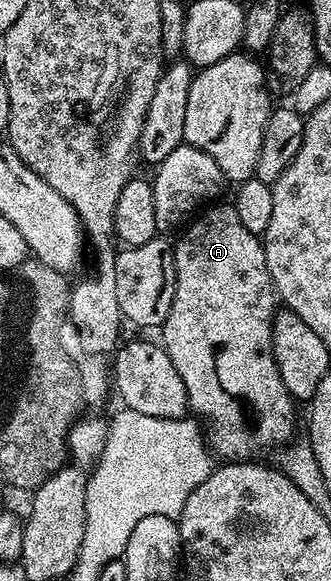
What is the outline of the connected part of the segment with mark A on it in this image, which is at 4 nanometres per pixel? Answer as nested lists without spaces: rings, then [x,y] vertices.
[[[233,204],[218,205],[203,209],[185,227],[186,235],[173,243],[176,292],[172,296],[172,308],[160,327],[160,345],[176,372],[180,372],[180,380],[184,380],[189,409],[206,425],[204,437],[211,451],[219,459],[244,462],[257,459],[257,454],[265,450],[277,451],[295,437],[296,400],[284,388],[274,359],[276,291],[266,267],[262,239],[244,228]]]

